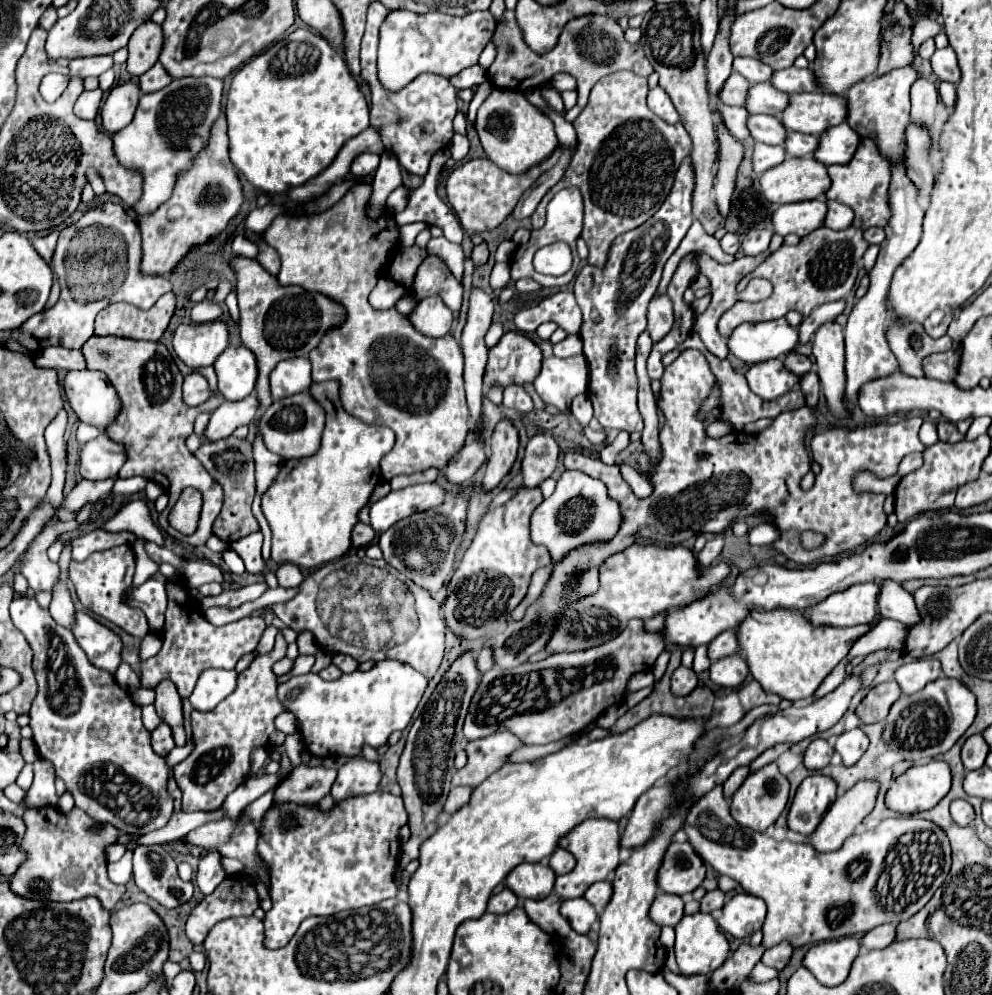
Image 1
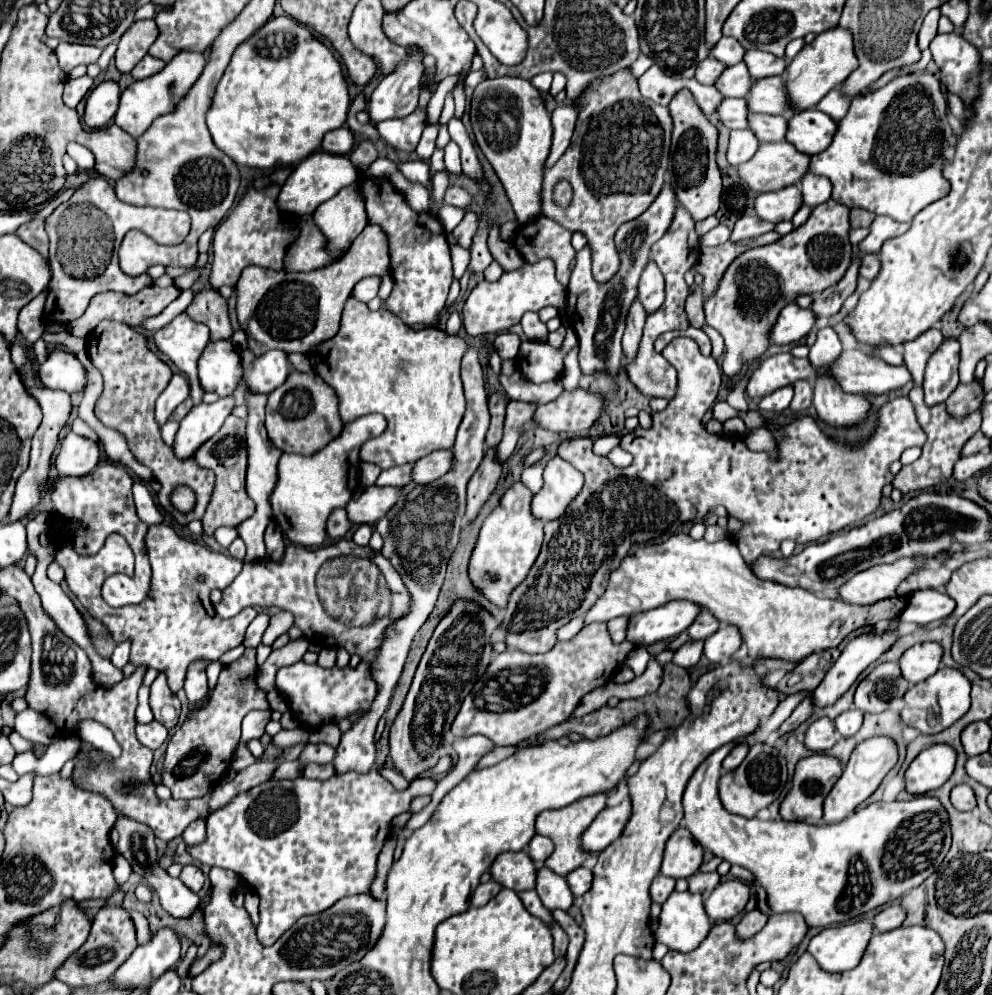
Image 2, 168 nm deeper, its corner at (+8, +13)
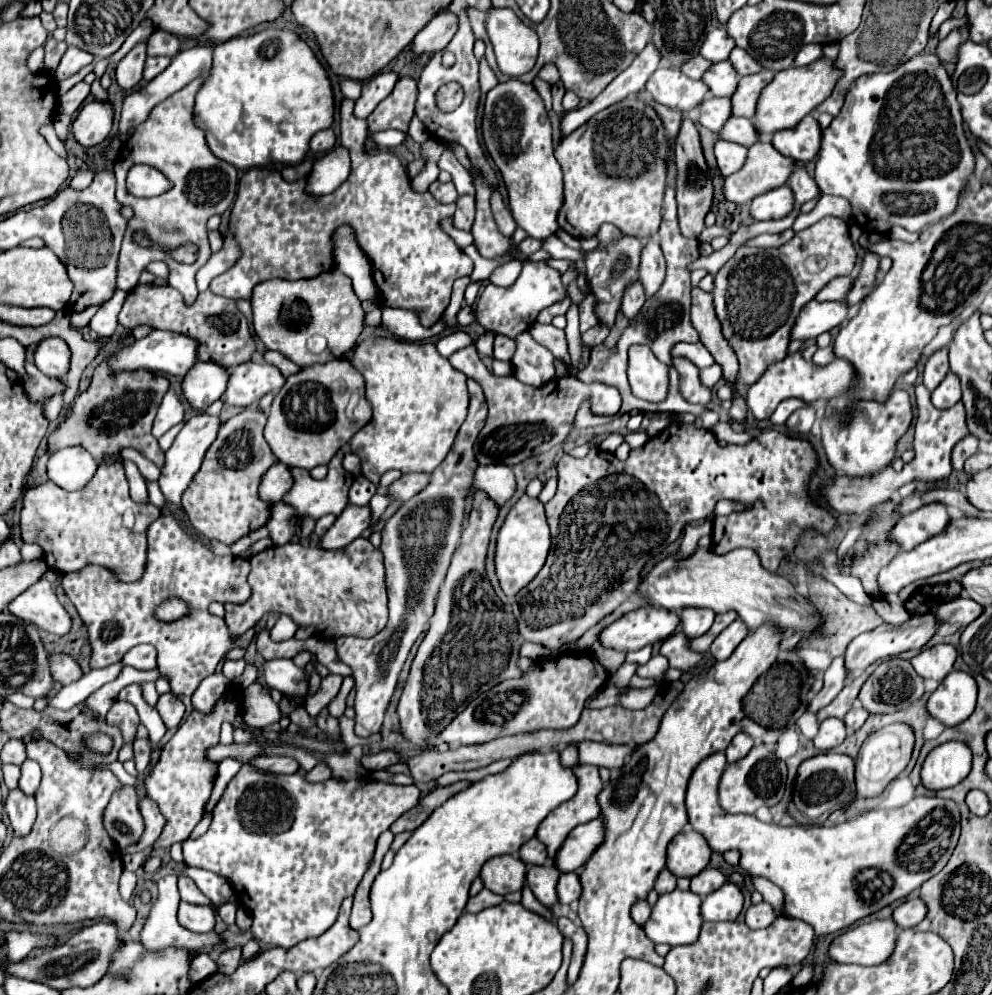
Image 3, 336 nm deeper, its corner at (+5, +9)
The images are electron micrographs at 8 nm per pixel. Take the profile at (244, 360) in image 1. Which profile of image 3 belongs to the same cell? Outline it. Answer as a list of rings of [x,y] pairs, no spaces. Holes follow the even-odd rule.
[[[197,362],[183,378],[181,392],[193,410],[205,412],[215,400],[221,398],[227,388],[229,374],[225,368],[217,368],[211,362]]]

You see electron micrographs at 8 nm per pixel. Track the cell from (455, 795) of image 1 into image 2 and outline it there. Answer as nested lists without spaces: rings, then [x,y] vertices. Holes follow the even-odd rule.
[[[370,770],[368,774],[356,774],[356,772],[350,772],[350,774],[336,774],[332,778],[328,778],[326,782],[320,782],[320,780],[308,780],[304,776],[296,778],[296,780],[268,780],[256,788],[252,788],[252,792],[244,792],[240,794],[236,800],[232,800],[232,804],[226,804],[224,808],[220,808],[218,812],[214,812],[208,822],[206,822],[206,834],[208,838],[202,842],[202,844],[196,844],[196,846],[188,846],[188,852],[198,858],[200,862],[208,864],[208,866],[220,866],[220,868],[230,868],[234,870],[240,878],[244,878],[244,882],[254,888],[254,892],[260,896],[260,924],[258,924],[258,940],[260,944],[264,946],[272,946],[282,932],[286,932],[300,916],[306,916],[306,914],[316,914],[316,912],[322,912],[324,908],[330,908],[334,902],[338,902],[340,898],[344,896],[352,896],[352,894],[362,894],[362,892],[368,892],[374,878],[376,878],[376,858],[384,846],[384,842],[390,838],[388,830],[390,830],[390,822],[394,816],[402,814],[402,812],[408,812],[408,806],[410,806],[410,800],[414,796],[422,796],[422,794],[432,794],[436,788],[436,782],[432,778],[420,778],[420,780],[414,780],[410,784],[408,790],[404,792],[398,792],[378,770]]]

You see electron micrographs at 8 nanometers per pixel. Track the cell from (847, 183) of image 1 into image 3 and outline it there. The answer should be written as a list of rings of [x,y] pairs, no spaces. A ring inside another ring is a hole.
[[[921,52],[893,72],[865,74],[851,84],[839,116],[823,130],[821,150],[815,162],[815,182],[821,194],[835,194],[849,200],[853,220],[863,232],[885,234],[893,226],[921,232],[953,214],[973,170],[975,154],[965,136],[953,82],[935,54]]]

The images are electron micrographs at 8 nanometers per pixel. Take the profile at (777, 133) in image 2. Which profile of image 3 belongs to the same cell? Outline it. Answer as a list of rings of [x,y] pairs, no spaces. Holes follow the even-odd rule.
[[[731,116],[725,126],[717,132],[717,136],[721,140],[729,140],[729,142],[737,142],[737,144],[743,144],[743,146],[751,146],[755,144],[757,140],[761,140],[755,132],[755,128],[751,128],[751,120],[747,118],[735,118]]]

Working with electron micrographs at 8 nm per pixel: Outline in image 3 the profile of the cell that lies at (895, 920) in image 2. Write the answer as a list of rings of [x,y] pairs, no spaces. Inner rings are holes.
[[[911,898],[895,908],[893,920],[897,922],[899,928],[913,928],[925,918],[925,914],[927,914],[927,904],[921,898]]]

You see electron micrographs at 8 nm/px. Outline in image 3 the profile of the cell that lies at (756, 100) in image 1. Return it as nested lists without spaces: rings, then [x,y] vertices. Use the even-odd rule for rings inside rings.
[[[723,60],[723,62],[713,62],[701,80],[707,84],[713,96],[731,96],[731,92],[735,92],[735,82],[739,82],[739,76],[735,76],[731,64]]]

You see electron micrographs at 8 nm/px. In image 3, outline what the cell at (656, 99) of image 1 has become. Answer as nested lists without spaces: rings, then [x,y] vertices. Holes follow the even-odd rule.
[[[657,68],[647,80],[645,90],[659,102],[679,110],[695,110],[699,100],[705,98],[709,88],[701,80],[691,80],[679,68]]]

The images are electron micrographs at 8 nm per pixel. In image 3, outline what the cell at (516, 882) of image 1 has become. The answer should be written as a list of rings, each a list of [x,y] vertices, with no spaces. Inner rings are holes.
[[[511,854],[493,856],[481,868],[481,882],[487,890],[495,894],[509,894],[519,892],[525,884],[525,864]]]

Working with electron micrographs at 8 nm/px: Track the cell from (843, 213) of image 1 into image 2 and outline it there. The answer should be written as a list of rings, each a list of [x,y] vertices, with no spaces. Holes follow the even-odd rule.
[[[806,174],[800,182],[800,190],[804,196],[804,204],[810,208],[824,204],[832,198],[832,184],[828,178],[822,178],[822,176]]]

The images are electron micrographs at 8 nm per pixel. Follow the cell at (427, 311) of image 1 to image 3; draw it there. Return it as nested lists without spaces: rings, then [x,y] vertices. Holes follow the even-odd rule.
[[[341,100],[341,134],[339,142],[351,150],[351,174],[349,178],[331,194],[311,196],[305,192],[307,178],[287,182],[279,170],[273,168],[251,168],[239,180],[237,198],[231,210],[229,228],[235,230],[237,242],[243,250],[243,256],[237,260],[233,268],[225,274],[217,276],[211,282],[211,290],[219,296],[233,300],[251,300],[253,288],[271,278],[285,280],[301,280],[313,278],[323,272],[329,272],[335,266],[333,258],[333,232],[341,226],[349,226],[355,234],[355,242],[365,252],[373,268],[373,280],[379,290],[379,300],[389,308],[411,308],[421,314],[421,324],[425,328],[433,326],[441,320],[445,308],[451,300],[453,282],[461,276],[469,276],[473,272],[473,262],[469,256],[459,250],[459,246],[441,230],[439,220],[445,216],[453,216],[455,204],[439,204],[429,192],[415,192],[411,188],[409,174],[401,160],[391,152],[365,152],[361,150],[365,144],[367,120],[359,120],[353,116],[355,100]]]

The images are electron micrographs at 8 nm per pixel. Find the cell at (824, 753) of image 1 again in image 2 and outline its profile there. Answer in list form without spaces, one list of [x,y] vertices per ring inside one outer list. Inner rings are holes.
[[[820,718],[820,720],[812,722],[810,728],[806,730],[804,746],[812,752],[826,752],[836,744],[836,740],[838,740],[838,736],[836,736],[834,722],[830,718]]]

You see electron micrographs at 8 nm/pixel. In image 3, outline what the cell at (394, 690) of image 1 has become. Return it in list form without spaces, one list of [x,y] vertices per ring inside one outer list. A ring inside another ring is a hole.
[[[275,658],[275,660],[267,660],[263,664],[263,680],[267,686],[277,688],[279,692],[287,694],[287,696],[295,696],[295,694],[307,694],[307,682],[305,682],[305,674],[299,666],[293,664],[293,660],[289,658]]]

